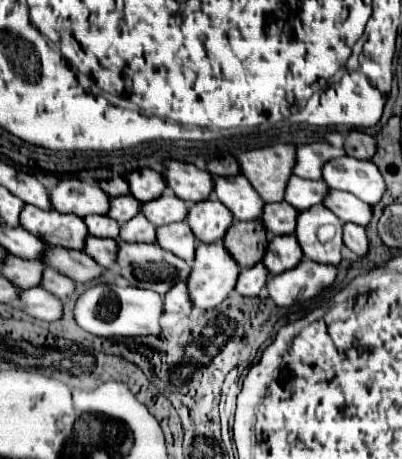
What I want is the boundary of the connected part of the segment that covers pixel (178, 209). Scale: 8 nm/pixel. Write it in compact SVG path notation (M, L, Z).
M168 188L160 198L154 198L152 202L142 202L140 206L140 214L144 214L148 222L152 222L154 226L180 222L186 218L186 210L188 210L188 204L178 196L174 196L174 192Z

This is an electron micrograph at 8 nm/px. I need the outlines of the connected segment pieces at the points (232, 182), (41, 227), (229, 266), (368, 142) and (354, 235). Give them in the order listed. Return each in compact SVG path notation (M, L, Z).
M214 176L214 196L232 212L233 222L250 222L256 220L262 212L264 200L256 194L250 182L238 176Z
M26 204L20 212L20 226L30 234L44 238L52 246L82 250L84 238L88 236L86 224L76 214L60 214L56 210L40 210Z
M196 244L192 274L188 276L188 296L198 310L210 310L222 304L232 292L240 266L222 244Z
M352 130L346 138L344 138L344 150L348 156L358 158L358 160L370 160L376 152L376 142L372 136Z
M352 222L344 224L344 244L358 256L364 256L368 250L368 236L362 226L356 226Z

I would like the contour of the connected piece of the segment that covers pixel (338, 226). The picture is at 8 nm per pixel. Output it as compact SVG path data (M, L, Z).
M326 206L298 212L296 238L304 258L322 264L338 264L342 248L342 222Z

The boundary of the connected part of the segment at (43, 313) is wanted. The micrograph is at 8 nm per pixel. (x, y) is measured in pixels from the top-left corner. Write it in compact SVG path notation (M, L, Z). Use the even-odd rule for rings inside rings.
M40 286L32 290L20 290L20 308L28 316L46 322L54 322L62 316L62 302Z

